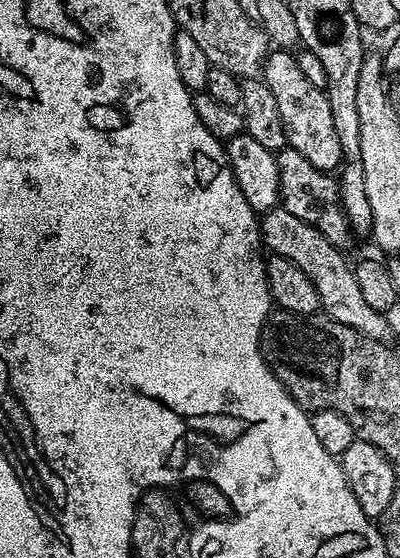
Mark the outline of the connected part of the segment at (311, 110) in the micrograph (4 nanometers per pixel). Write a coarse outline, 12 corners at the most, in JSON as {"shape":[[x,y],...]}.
{"shape":[[269,50],[288,146],[329,173],[342,163],[327,94],[291,50]]}

